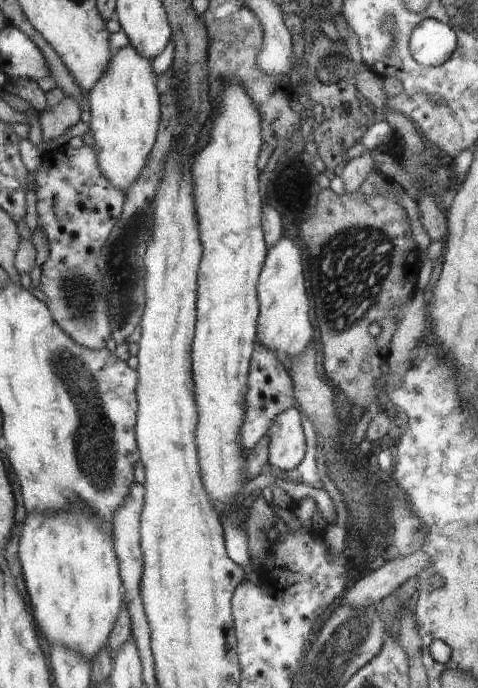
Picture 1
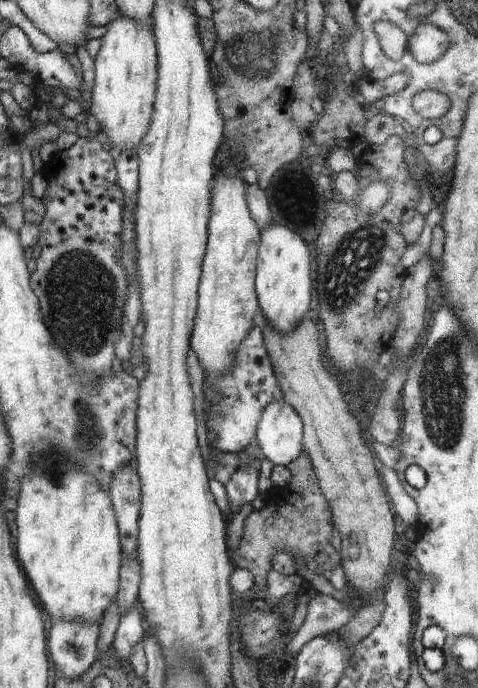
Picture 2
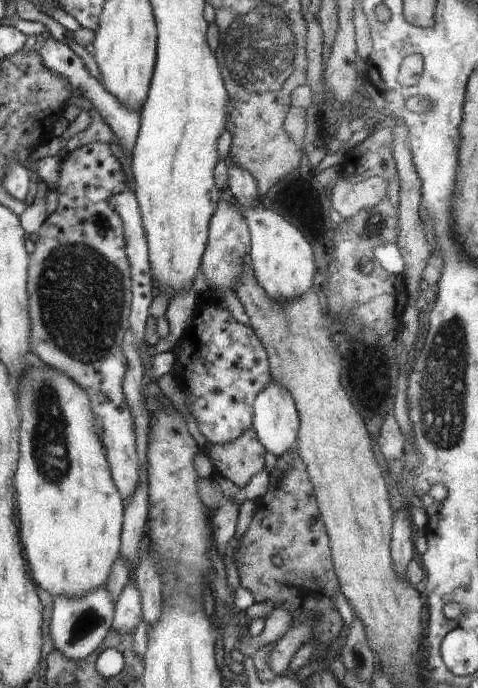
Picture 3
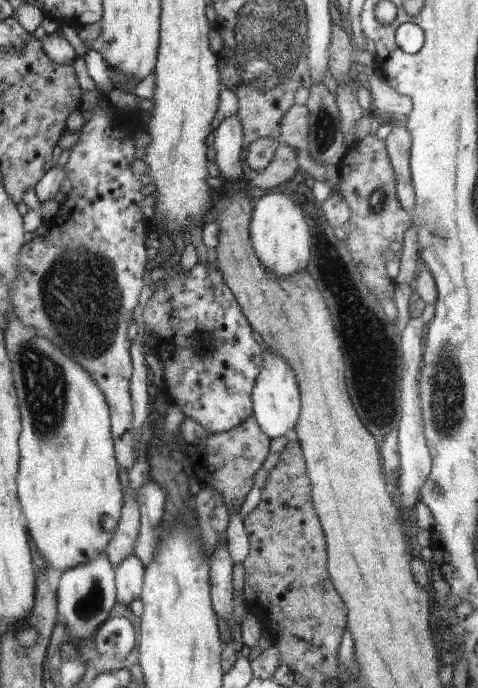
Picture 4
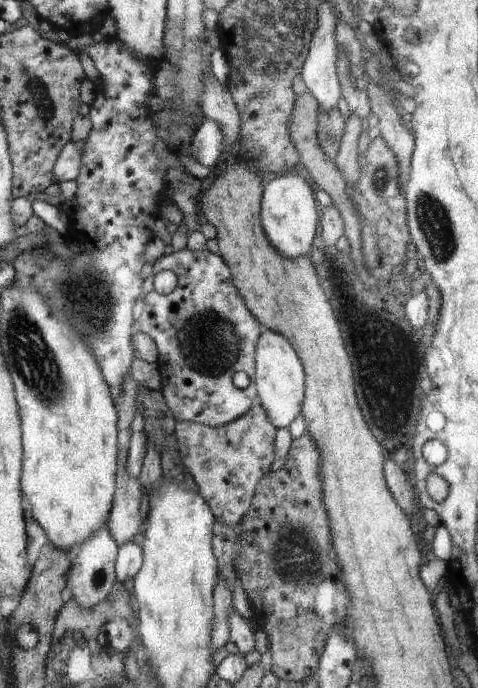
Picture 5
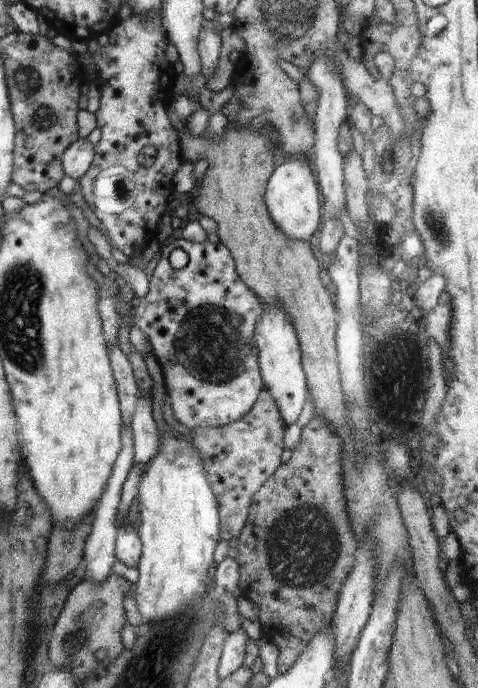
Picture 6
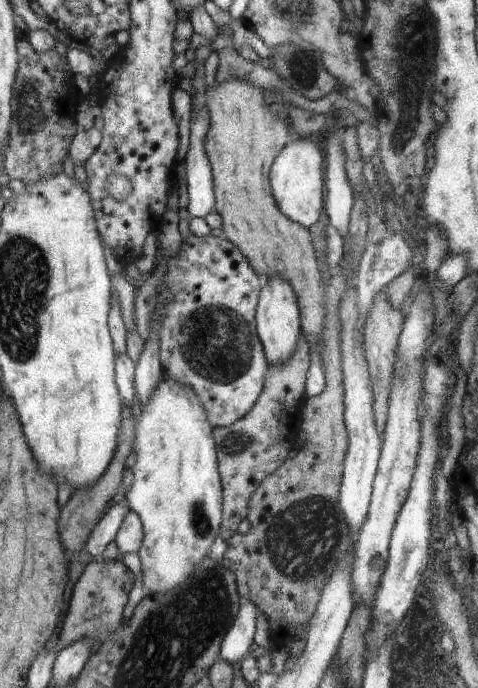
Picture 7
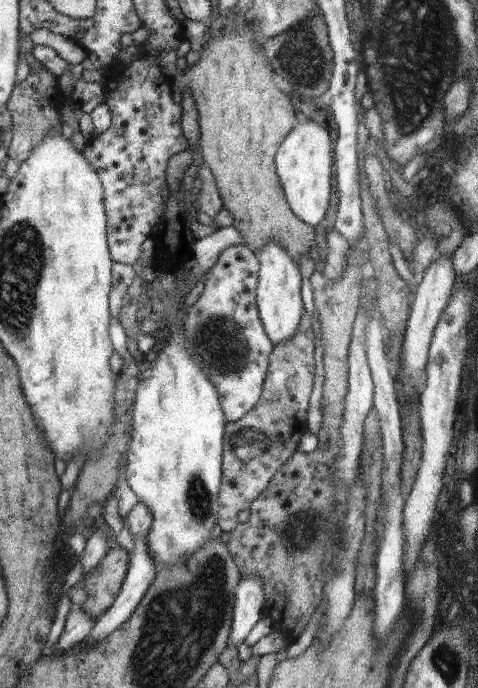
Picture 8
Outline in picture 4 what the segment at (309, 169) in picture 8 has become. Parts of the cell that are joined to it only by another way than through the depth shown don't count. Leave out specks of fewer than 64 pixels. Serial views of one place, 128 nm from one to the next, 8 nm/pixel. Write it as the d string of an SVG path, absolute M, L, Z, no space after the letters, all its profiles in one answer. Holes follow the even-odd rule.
M267 193L256 200L250 220L250 240L262 266L276 276L288 278L305 270L310 262L312 236L308 220L302 208L296 206L292 198L286 198L286 194Z

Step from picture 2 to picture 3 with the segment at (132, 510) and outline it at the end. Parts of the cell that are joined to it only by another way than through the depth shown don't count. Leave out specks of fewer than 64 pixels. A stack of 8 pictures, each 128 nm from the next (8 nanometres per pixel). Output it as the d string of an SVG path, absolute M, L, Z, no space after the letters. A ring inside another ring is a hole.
M92 142L69 152L62 158L60 180L58 180L58 186L54 188L58 194L58 208L53 214L47 216L40 226L37 233L38 240L30 254L29 317L30 328L32 328L30 352L46 364L54 366L56 370L60 370L62 374L70 376L70 380L74 380L88 394L92 412L101 423L102 444L106 450L106 460L112 470L112 480L124 504L132 500L140 482L135 426L122 388L126 368L128 368L123 350L123 337L129 328L133 295L124 222L111 206L110 200L120 195L120 192L124 192L124 188L128 188L128 180L121 162L112 154L110 144Z

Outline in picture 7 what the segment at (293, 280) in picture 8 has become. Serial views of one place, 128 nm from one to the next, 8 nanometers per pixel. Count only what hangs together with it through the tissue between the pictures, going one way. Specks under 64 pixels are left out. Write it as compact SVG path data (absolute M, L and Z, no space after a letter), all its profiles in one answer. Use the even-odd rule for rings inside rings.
M280 277L262 280L262 288L255 308L256 330L269 366L285 363L297 347L301 335L300 309L292 287Z

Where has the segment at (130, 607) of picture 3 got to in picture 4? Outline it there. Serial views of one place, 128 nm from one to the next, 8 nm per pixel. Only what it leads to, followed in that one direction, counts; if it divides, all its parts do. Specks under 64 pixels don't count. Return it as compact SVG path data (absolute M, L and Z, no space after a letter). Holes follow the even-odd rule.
M135 553L124 558L114 566L116 602L122 606L131 606L132 600L140 599L144 567Z

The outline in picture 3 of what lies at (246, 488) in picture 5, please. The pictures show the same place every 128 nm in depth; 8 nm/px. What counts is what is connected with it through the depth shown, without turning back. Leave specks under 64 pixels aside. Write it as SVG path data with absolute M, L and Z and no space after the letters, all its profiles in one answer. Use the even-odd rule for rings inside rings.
M253 427L233 442L220 445L207 442L206 448L198 444L196 446L198 446L198 454L210 458L213 472L222 474L238 488L246 487L265 466L267 451L258 440Z

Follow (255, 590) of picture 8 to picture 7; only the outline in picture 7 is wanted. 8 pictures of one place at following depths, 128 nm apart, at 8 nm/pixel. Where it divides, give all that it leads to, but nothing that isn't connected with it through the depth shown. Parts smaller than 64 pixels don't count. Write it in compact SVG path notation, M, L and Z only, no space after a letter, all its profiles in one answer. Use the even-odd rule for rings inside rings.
M242 600L238 614L222 641L219 656L220 660L233 665L244 660L251 654L250 646L254 643L256 628L255 605Z

